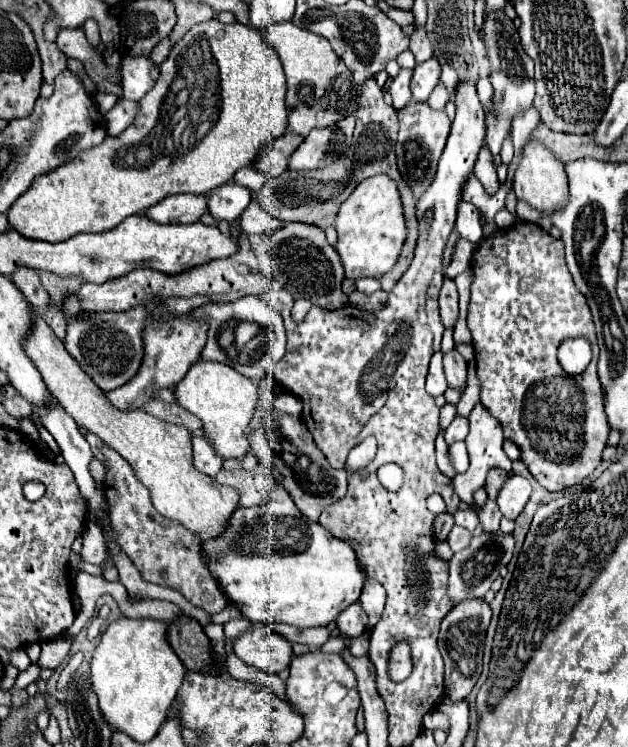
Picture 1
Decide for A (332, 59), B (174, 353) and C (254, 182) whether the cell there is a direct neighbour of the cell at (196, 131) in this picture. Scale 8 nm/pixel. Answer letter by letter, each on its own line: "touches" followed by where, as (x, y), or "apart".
A: touches (285, 79)
B: apart
C: touches (239, 169)

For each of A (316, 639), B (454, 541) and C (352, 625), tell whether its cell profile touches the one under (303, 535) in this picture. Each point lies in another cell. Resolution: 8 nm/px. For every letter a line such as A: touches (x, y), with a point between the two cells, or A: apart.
A: touches (296, 626)
B: apart
C: touches (346, 607)

